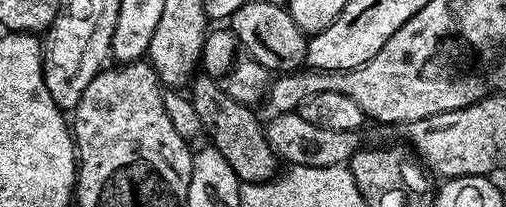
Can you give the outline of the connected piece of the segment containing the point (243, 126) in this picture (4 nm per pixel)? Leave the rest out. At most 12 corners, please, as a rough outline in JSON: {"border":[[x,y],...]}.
{"border":[[207,75],[187,88],[202,133],[242,182],[278,175],[252,107]]}

